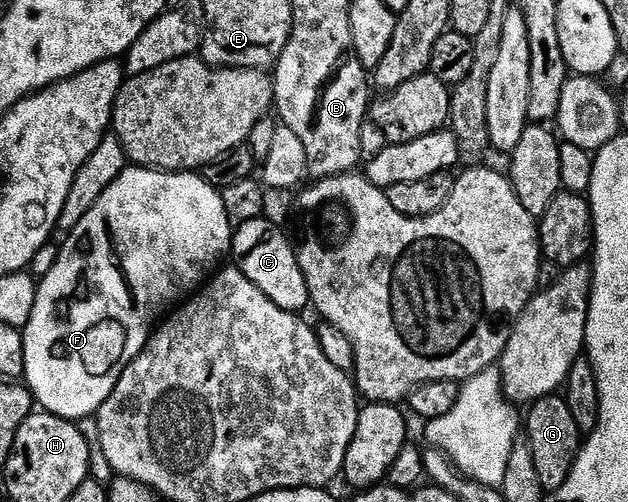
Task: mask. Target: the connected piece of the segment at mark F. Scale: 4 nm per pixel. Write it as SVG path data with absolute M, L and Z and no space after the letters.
M156 166L125 167L124 171L118 174L118 178L114 178L114 182L110 182L110 186L102 190L102 198L98 198L98 202L90 206L90 210L84 215L82 222L78 222L76 229L67 233L65 240L68 241L65 242L64 249L57 254L56 261L53 262L52 269L45 274L44 280L42 276L39 281L30 322L22 329L24 333L23 379L35 403L43 411L53 412L56 416L77 422L83 421L83 416L91 417L99 412L106 398L110 398L114 386L118 386L129 364L138 359L140 351L148 344L154 329L161 323L165 313L177 302L191 297L227 261L224 259L229 259L234 229L230 226L230 218L226 218L226 206L222 206L221 189L215 188L210 181L203 180L200 176L203 175L192 170L161 170Z

